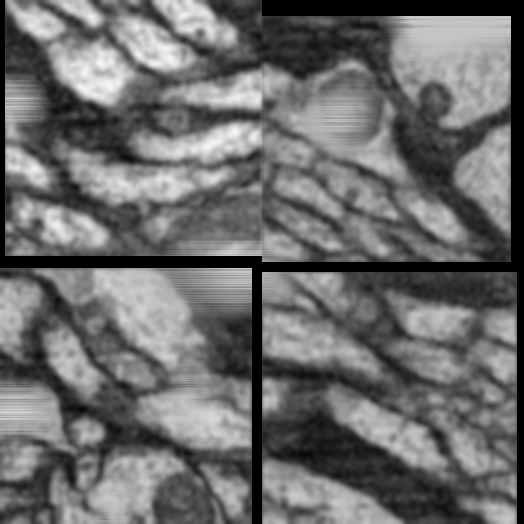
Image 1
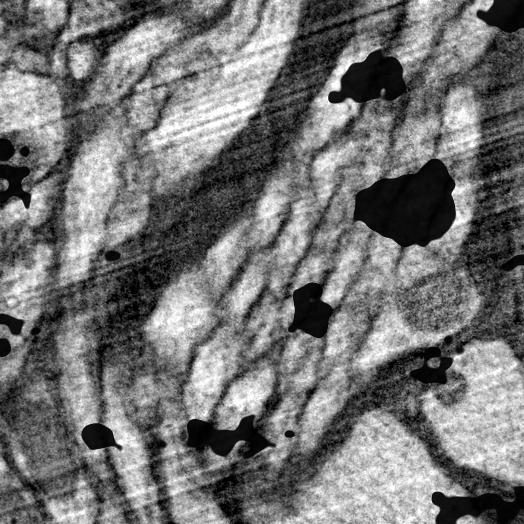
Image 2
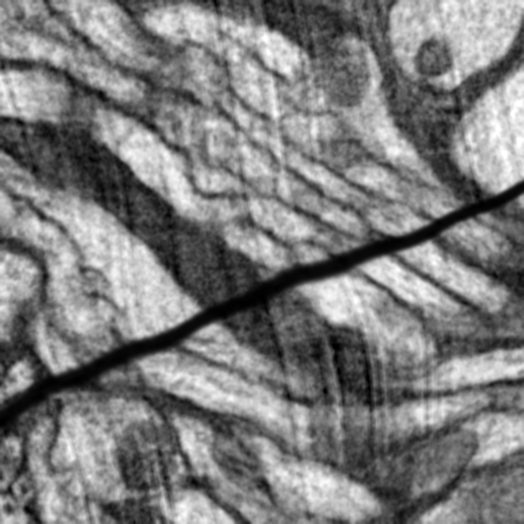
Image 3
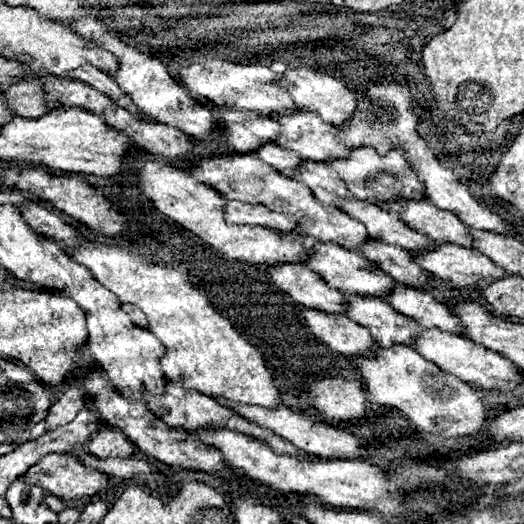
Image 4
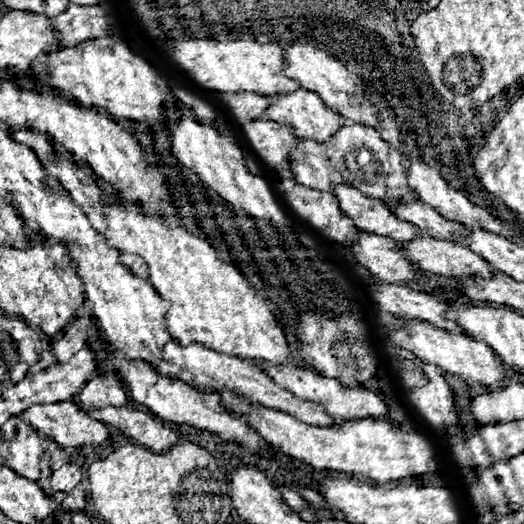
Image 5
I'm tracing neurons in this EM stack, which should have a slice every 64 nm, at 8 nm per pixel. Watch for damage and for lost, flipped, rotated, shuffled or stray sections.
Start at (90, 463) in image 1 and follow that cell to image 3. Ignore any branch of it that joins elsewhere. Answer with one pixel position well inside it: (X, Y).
(41, 437)

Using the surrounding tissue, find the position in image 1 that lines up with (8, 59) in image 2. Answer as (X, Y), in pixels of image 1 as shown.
(82, 506)

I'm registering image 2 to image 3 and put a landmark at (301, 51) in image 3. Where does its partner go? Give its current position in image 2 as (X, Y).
(456, 255)

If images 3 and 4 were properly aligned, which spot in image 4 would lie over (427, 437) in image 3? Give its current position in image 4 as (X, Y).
(486, 488)

